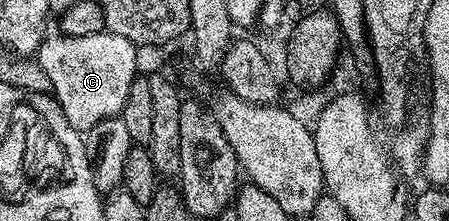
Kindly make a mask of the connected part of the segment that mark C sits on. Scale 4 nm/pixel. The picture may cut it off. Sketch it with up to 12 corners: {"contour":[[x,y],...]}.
{"contour":[[125,36],[44,38],[37,60],[73,129],[123,113]]}

